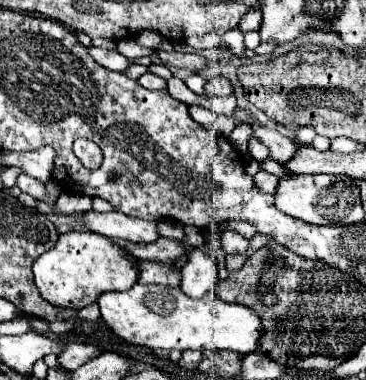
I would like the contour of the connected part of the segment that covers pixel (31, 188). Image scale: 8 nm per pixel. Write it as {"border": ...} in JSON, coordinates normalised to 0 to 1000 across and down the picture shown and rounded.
{"border":[[[49,461],[49,476],[44,476],[44,482],[49,482],[49,492],[55,492],[66,508],[87,513],[93,524],[109,524],[109,529],[126,529],[126,524],[131,524],[131,503],[126,503],[120,482],[109,482],[104,471]]]}

